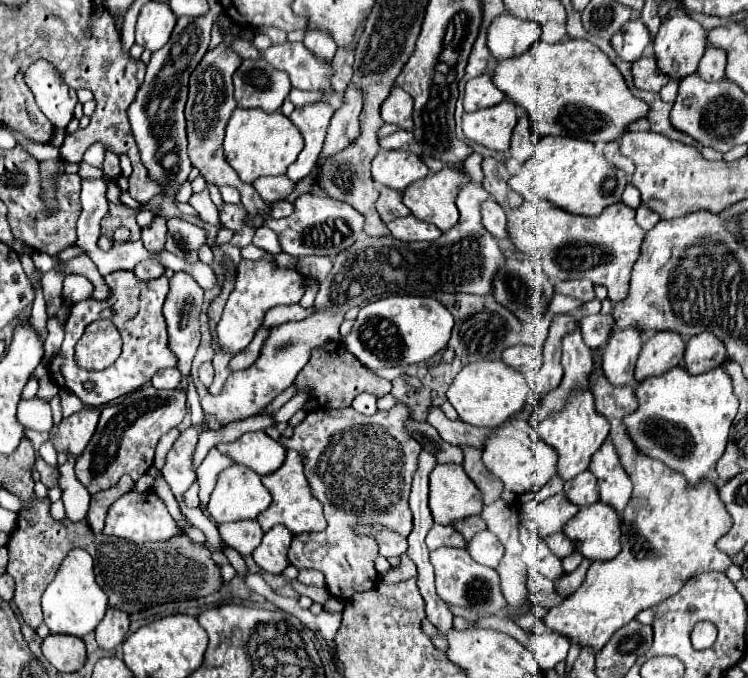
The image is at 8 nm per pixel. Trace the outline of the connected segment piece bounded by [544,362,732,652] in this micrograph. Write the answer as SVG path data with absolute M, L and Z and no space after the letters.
M594 362L590 374L590 388L596 396L598 412L610 422L610 440L634 484L632 498L622 512L622 552L614 560L592 564L582 586L570 594L562 606L552 608L544 616L544 624L554 632L600 652L618 628L628 624L640 610L654 608L660 600L674 596L686 580L702 572L726 572L732 562L728 555L716 548L716 542L730 530L732 520L710 480L702 480L690 488L682 474L636 452L622 424L622 416L638 406L634 388L618 388L610 384L598 362Z

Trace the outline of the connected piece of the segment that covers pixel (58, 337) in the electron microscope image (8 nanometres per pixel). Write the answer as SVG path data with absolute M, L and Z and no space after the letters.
M56 316L47 321L48 336L44 343L44 356L52 358L59 350L64 340L64 329Z

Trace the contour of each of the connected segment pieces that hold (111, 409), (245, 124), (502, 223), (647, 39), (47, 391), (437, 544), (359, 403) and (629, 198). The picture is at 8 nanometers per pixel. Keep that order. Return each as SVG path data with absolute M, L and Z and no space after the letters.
M150 384L138 388L124 396L116 406L104 406L100 412L100 422L90 444L76 458L76 478L86 486L90 494L106 490L118 482L122 474L134 480L144 474L154 460L154 448L162 434L176 428L186 414L186 394L182 390L158 390L148 388Z
M236 108L230 116L224 136L224 156L228 164L238 172L242 182L254 182L260 176L286 174L286 168L298 158L304 140L298 128L282 114L266 114L262 110Z
M488 198L482 204L482 224L494 238L508 238L506 232L506 212L502 206L496 204L494 198Z
M634 18L634 20L628 20L620 28L620 32L614 34L614 38L610 42L622 60L636 62L644 54L644 50L652 44L652 36L650 36L650 30L646 28L646 24L642 24L642 20L638 20L638 18Z
M47 375L39 380L39 389L36 396L44 398L44 400L48 400L49 402L56 394L58 394L59 390L59 386L49 375Z
M434 524L426 536L426 546L428 550L436 550L442 546L454 546L454 548L466 548L466 540L464 536L452 528L452 526L440 526Z
M368 392L364 394L358 394L352 402L352 408L362 412L362 414L374 414L378 408L376 408L376 396L370 396Z
M628 184L624 194L622 194L622 202L628 204L630 208L638 208L640 206L640 192L632 184Z

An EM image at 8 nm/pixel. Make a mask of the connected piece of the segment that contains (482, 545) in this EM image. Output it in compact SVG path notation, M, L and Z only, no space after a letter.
M490 530L478 532L478 534L468 542L468 548L466 548L466 550L470 552L470 556L472 556L476 562L480 562L480 564L484 564L484 566L490 566L490 568L496 568L498 562L500 562L500 558L502 558L502 554L504 554L502 544L498 542L498 538L496 538Z

